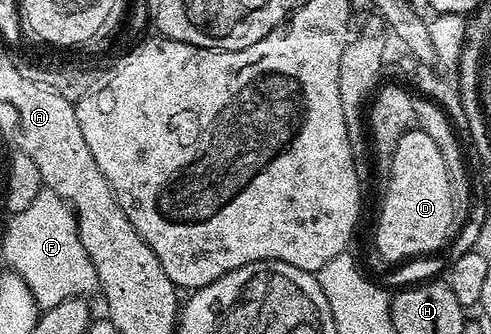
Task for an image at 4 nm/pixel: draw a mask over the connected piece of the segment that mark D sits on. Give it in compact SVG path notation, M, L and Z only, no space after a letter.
M417 129L406 132L402 141L398 141L398 149L394 149L394 157L390 169L386 172L386 179L388 188L384 191L384 200L380 203L380 216L376 219L377 253L390 263L388 265L396 265L417 256L431 256L439 252L439 247L448 239L448 230L453 230L454 224L446 162L442 159L441 150L434 145L433 138Z

